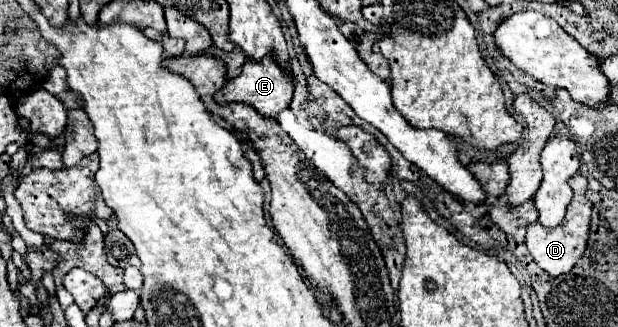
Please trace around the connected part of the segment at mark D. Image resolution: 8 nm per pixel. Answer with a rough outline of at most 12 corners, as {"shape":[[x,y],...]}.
{"shape":[[586,179],[574,197],[556,229],[530,223],[524,239],[550,277],[568,273],[584,253],[592,205]]}

